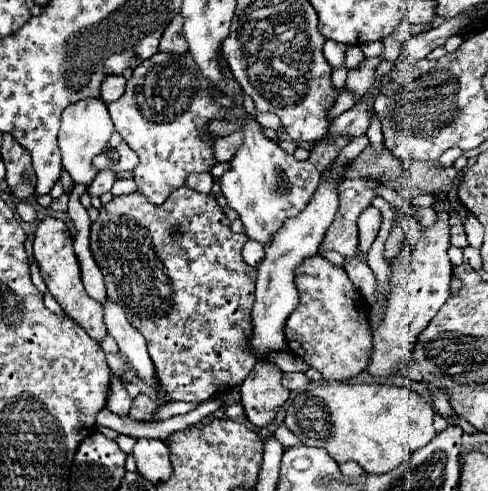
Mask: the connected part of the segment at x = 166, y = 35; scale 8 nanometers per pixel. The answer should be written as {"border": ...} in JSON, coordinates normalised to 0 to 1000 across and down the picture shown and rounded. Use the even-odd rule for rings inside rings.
{"border":[[[359,31],[355,43],[350,43],[350,47],[342,51],[342,59],[334,63],[326,104],[379,108],[383,100],[387,100],[387,96],[383,96],[383,84],[379,84],[379,71],[375,71],[375,35],[371,35],[371,31]]]}

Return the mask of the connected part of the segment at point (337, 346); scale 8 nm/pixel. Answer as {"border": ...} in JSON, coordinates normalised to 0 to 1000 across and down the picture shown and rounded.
{"border":[[[658,519],[629,523],[605,548],[605,585],[613,593],[613,621],[588,650],[592,715],[617,727],[633,747],[662,760],[666,772],[715,772],[748,756],[764,682],[752,662],[752,617],[727,593],[703,544],[674,536]]]}

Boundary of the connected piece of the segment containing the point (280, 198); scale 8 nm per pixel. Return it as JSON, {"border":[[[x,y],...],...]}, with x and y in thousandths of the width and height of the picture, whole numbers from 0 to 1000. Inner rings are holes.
{"border":[[[502,234],[494,263],[502,271],[502,291],[473,324],[473,344],[449,365],[449,373],[469,422],[482,426],[494,446],[506,487],[547,499],[592,442],[621,430],[658,369],[658,352],[641,332],[609,328],[564,287],[547,283],[518,234]]]}

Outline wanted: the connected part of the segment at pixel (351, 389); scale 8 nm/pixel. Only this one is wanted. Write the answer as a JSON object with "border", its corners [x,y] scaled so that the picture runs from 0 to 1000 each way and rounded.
{"border":[[[641,784],[625,800],[609,804],[588,833],[584,866],[621,894],[625,906],[662,910],[691,943],[727,939],[752,963],[793,963],[814,947],[838,939],[838,931],[871,910],[887,890],[887,833],[871,821],[855,800],[826,788],[793,788],[793,784]]]}

